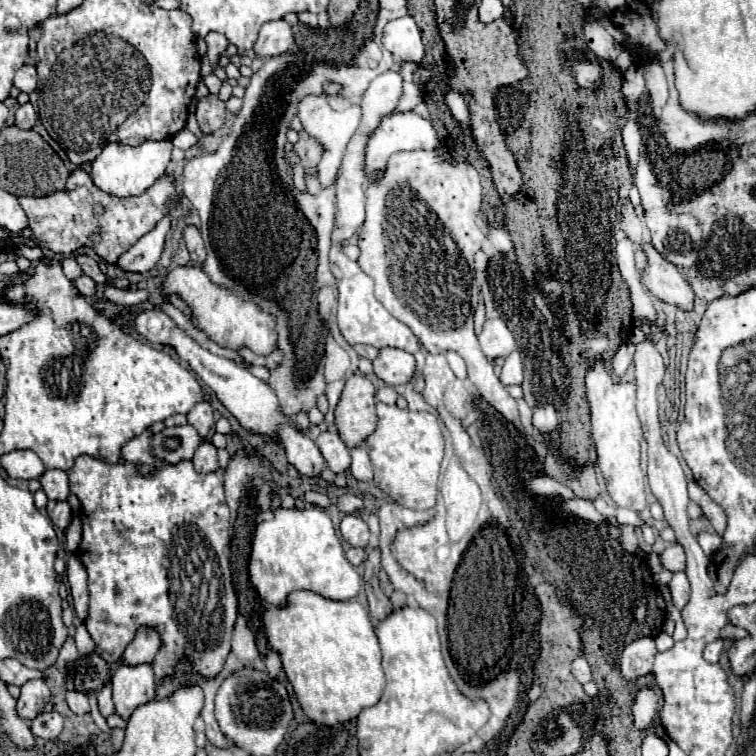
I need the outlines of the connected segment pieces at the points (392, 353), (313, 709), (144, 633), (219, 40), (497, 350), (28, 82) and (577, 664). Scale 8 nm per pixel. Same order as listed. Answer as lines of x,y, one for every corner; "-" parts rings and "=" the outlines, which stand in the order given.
392,347
380,349
374,359
374,373
388,385
404,385
412,379
416,369
414,355
406,351
398,351
=
294,591
286,607
266,609
262,621
270,647
280,653
286,677
290,679
304,713
314,723
326,729
342,725
356,719
362,709
380,701
384,689
382,655
374,633
374,621
358,601
330,601
312,591
=
138,627
136,637
126,647
122,659
126,659
126,663
152,663
160,645
162,641
158,631
154,631
152,627
=
208,33
208,35
204,37
204,41
206,41
206,45
208,45
206,55
208,55
210,61
216,61
216,59
226,51
226,47
230,45
228,39
226,39
224,35
220,35
220,33
=
486,319
478,341
482,353
490,359
508,357
516,349
516,339
502,319
=
22,65
14,75
14,87
18,87
24,93
32,93
38,85
38,73
34,65
=
574,659
574,663
572,663
572,673
574,673
574,677
584,685
584,683
588,683
588,681
592,681
592,667
590,667
590,663
586,661
586,659

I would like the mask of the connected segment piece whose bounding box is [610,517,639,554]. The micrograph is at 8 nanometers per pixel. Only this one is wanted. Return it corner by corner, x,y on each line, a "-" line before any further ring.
611,517
612,523
615,525
618,525
621,529
621,536
622,536
622,542
621,547
631,554
634,554
636,552
636,549
639,547
639,541
635,532
635,529
631,525
627,524
618,524
615,517

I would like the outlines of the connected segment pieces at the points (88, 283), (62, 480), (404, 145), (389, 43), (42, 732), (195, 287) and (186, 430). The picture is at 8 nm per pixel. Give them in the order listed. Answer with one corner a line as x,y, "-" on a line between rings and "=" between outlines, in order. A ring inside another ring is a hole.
88,275
78,277
78,279
74,281
74,285
76,285
78,291
82,291
82,295
86,295
88,299
96,295
96,287
98,287
98,285
96,285
96,281
94,281
92,277
88,277
=
50,469
50,471
46,471
40,477
40,483
42,483
42,489
48,495
48,499
64,501
70,495
70,489
68,489
68,473
66,471
=
408,111
408,113
394,113
386,119
382,119
380,127
372,133
372,137
368,139
366,143
366,151
364,151
364,171
366,171
366,177
374,177
374,173
382,173
386,169
386,163
388,159
398,153
398,151
416,151
416,149
434,149
440,145
440,139
430,123
430,119
424,119
420,115
416,115
414,111
=
410,15
390,21
382,31
382,43
400,61
420,63
424,57
420,29
=
48,711
48,713
40,713
32,723
30,729
36,737
42,737
46,741
56,739
62,733
62,717
56,711
=
176,267
168,273
166,281
164,281
164,295
176,293
180,295
190,309
194,311
194,317
190,319
198,329
206,331
218,345
222,347
230,347
230,349
240,349
240,347
248,347
252,349
256,355
270,355
276,347
276,331
274,331
274,319
270,313
262,311
256,303
246,301
242,303
240,299
234,299
234,295
230,295
230,291
222,291
222,287
214,287
214,283
210,283
210,279
206,279
206,273
202,273
200,267
=
192,425
182,427
166,427
152,439
154,455
168,461
168,463
180,463
184,459
192,459
198,445
210,441
208,437
200,437
198,431

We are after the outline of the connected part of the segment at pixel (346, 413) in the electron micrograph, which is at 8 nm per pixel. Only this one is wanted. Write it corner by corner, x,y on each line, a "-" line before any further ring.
362,373
346,379
340,403
334,411
340,439
354,447
362,443
376,427
376,389

